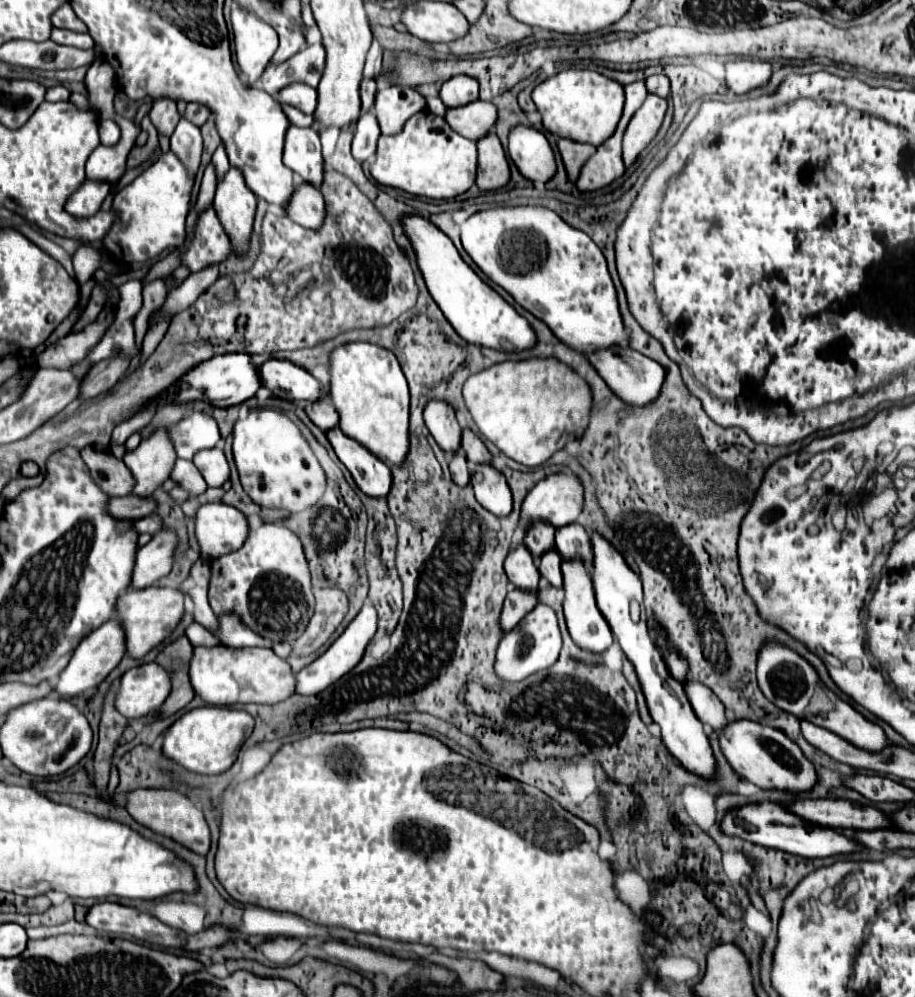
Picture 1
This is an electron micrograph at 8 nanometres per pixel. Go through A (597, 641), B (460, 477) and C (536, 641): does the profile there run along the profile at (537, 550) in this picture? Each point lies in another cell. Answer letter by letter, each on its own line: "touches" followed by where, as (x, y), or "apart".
A: apart
B: apart
C: apart

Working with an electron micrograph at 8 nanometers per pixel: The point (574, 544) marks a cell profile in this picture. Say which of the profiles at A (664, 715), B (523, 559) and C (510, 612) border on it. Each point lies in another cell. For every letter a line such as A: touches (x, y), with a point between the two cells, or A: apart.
A: touches (592, 551)
B: apart
C: apart

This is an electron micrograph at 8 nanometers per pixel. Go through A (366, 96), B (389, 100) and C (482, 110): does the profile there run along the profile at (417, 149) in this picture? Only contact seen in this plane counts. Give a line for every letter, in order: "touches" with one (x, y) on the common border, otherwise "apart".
A: apart
B: touches (404, 125)
C: touches (457, 132)

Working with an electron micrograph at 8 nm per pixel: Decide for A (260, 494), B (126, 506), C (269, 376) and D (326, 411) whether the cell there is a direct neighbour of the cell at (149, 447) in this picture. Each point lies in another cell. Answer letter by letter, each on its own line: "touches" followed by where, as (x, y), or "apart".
A: apart
B: touches (141, 496)
C: apart
D: apart

